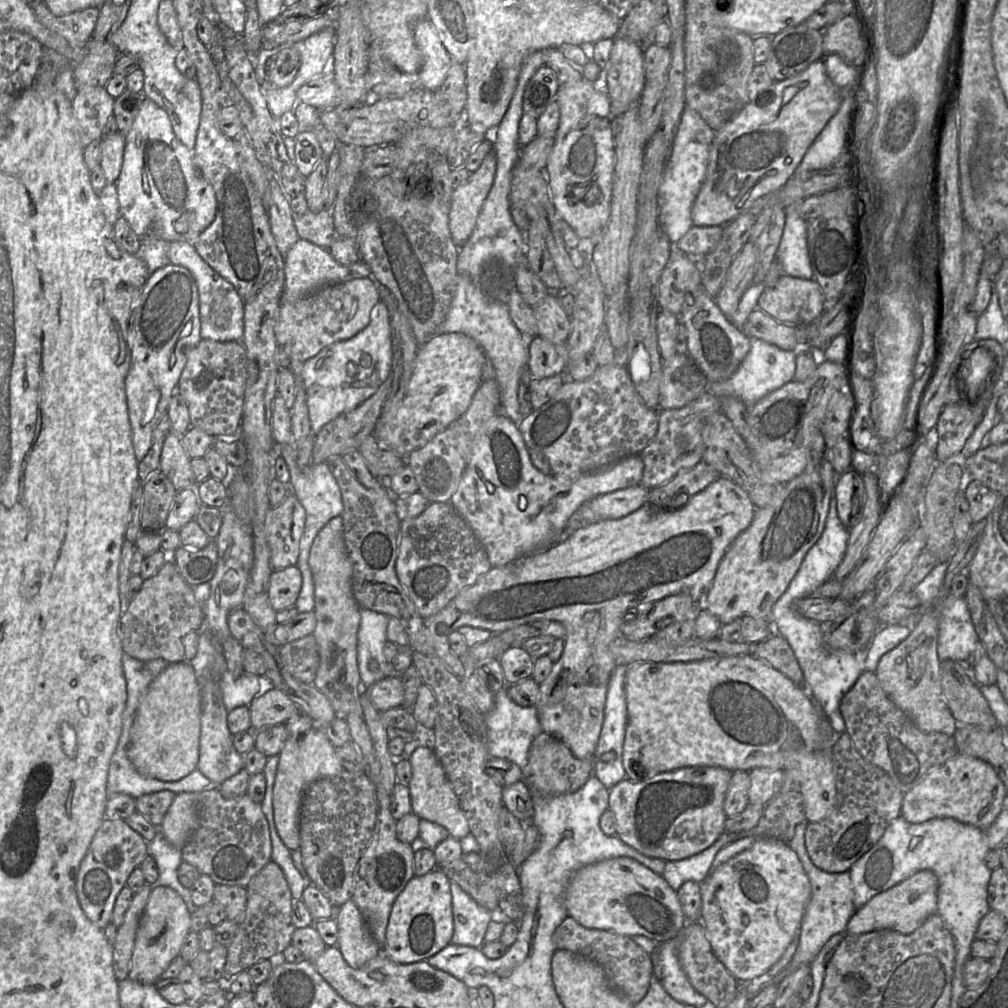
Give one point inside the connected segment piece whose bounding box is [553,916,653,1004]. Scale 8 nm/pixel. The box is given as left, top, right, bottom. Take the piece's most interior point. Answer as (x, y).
(628, 968)

